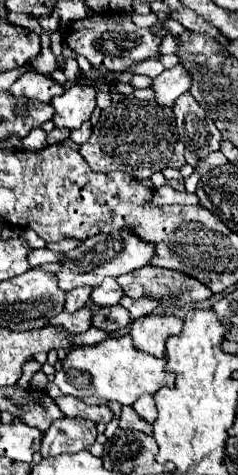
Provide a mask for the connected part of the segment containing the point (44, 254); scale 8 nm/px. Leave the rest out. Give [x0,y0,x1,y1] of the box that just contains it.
[30,247,66,267]

